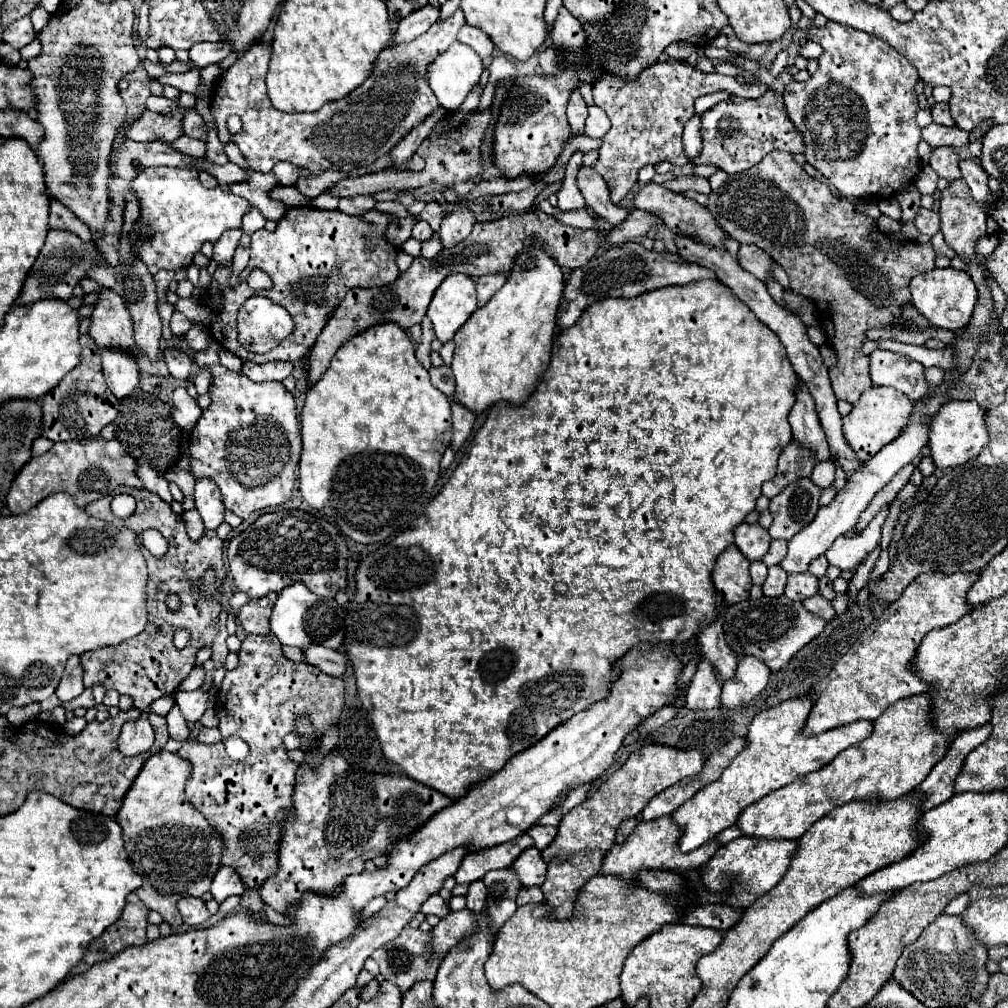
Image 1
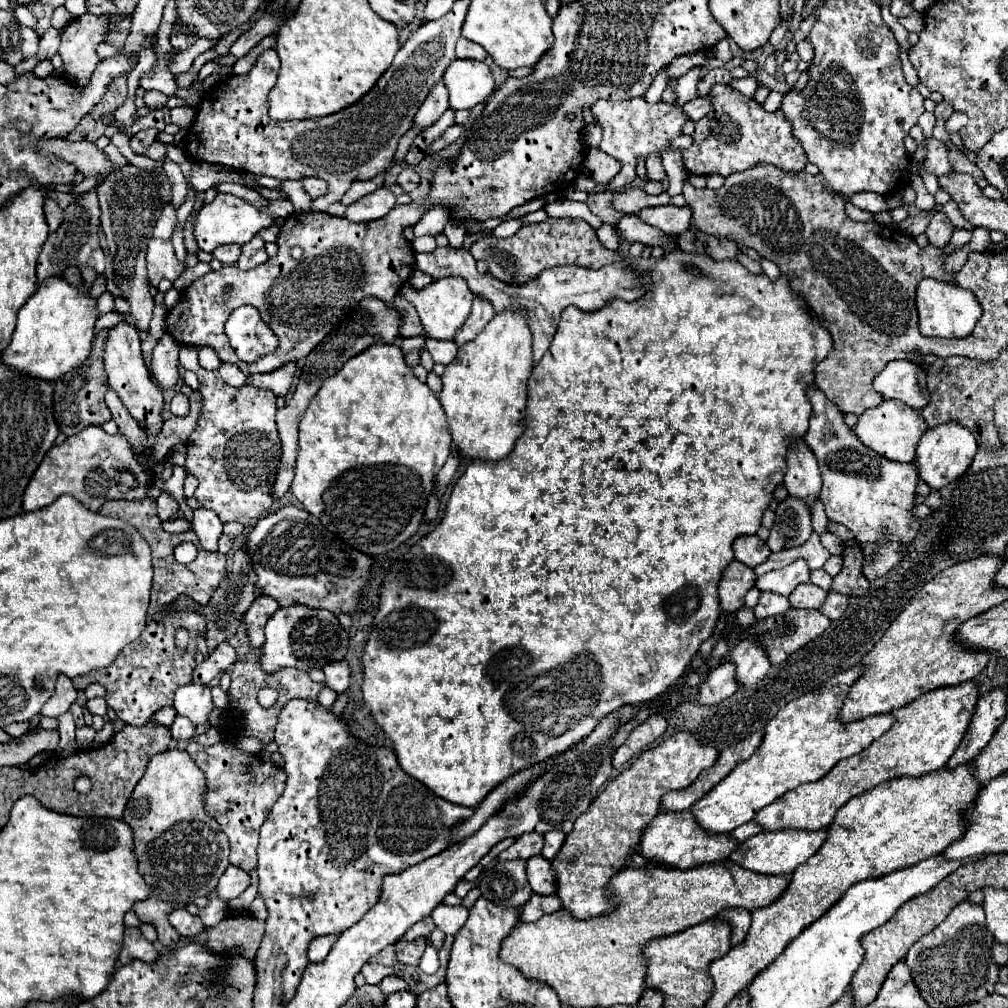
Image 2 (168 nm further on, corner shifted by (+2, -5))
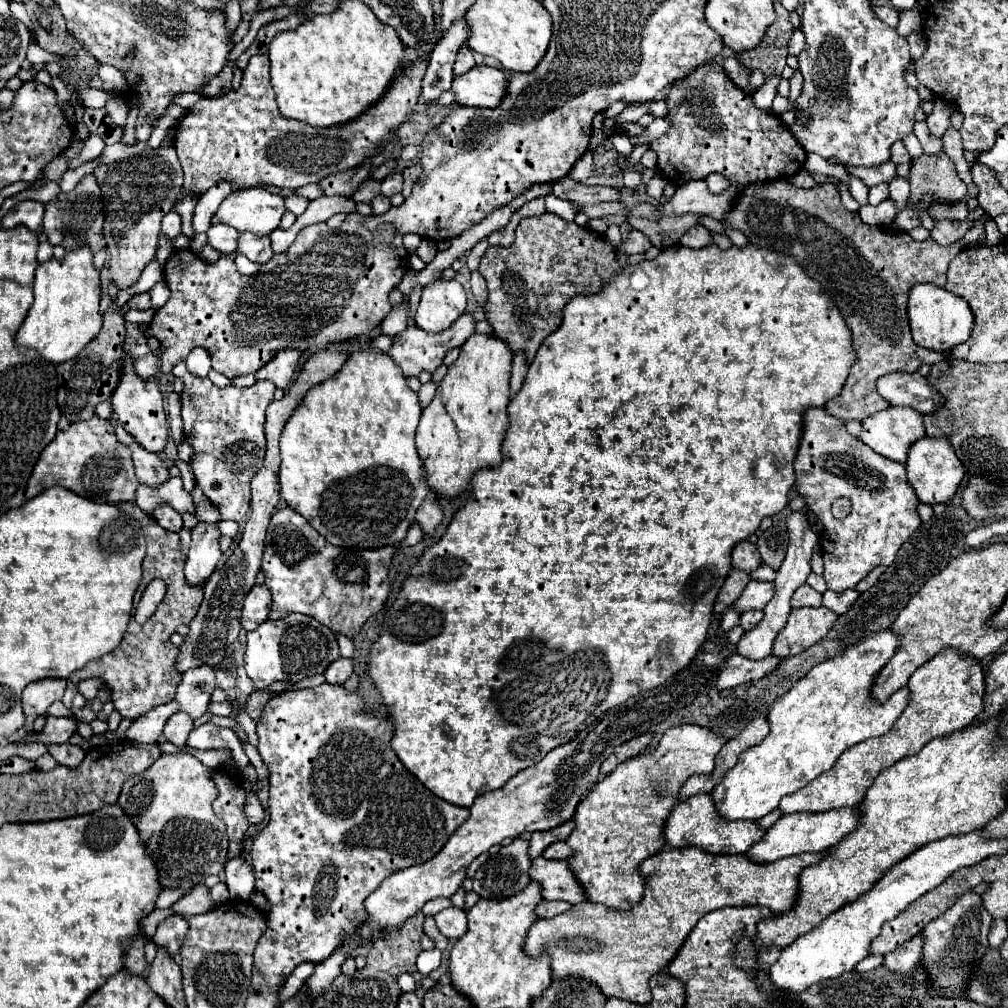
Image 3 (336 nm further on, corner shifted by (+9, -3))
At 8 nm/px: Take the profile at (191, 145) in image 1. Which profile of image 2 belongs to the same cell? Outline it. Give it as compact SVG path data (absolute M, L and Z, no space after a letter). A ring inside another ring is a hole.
M155 140L155 142L145 150L145 156L151 158L151 160L161 160L163 156L167 156L167 150L165 150L165 148L167 148L167 144Z

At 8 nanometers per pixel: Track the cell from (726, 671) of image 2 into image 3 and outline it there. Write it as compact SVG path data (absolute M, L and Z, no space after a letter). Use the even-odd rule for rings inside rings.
M732 654L726 664L720 666L720 674L716 678L716 688L726 690L748 680L758 680L768 674L780 660L774 656L766 656L766 660L748 660L740 654Z

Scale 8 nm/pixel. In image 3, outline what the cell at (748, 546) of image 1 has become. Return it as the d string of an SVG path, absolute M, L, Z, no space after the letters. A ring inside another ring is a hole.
M744 540L744 542L738 542L732 550L732 566L734 568L740 568L740 570L756 570L758 564L762 564L762 558L758 554L758 548L756 544Z

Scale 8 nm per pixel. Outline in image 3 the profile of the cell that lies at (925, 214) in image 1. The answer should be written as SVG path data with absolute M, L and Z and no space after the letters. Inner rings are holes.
M979 205L970 212L970 216L964 222L958 222L958 220L940 220L940 222L936 222L930 234L940 244L952 244L956 240L962 240L964 234L966 234L966 230L974 224L974 220L980 218L983 214L985 214L985 211Z

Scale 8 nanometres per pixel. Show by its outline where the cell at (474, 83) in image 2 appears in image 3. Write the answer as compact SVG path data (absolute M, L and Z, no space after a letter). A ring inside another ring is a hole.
M476 64L462 76L452 80L452 92L456 102L462 106L484 106L492 108L504 96L508 74L504 70L496 70L484 64Z

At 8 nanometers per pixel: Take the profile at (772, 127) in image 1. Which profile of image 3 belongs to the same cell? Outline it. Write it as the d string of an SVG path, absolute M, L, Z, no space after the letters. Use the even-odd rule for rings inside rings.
M702 64L686 78L672 84L670 94L666 96L668 116L674 126L652 142L652 150L658 154L658 168L670 180L672 186L682 186L690 180L702 180L712 172L724 174L732 186L746 186L750 182L792 178L806 162L806 152L790 136L786 124L776 116L762 112L754 106L752 96L738 88L724 72L720 64Z

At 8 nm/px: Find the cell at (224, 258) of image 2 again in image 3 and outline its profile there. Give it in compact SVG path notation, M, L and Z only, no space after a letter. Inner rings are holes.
M214 224L210 226L208 234L208 244L218 250L222 256L230 256L236 250L236 240L238 240L238 232L232 226L222 226L222 224Z

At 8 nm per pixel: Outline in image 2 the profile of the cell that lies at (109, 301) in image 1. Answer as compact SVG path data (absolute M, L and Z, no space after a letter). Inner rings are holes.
M119 324L109 330L107 346L105 346L105 372L109 376L109 386L119 394L127 412L137 420L137 424L145 430L149 438L157 436L163 426L161 410L163 410L163 392L157 384L153 384L151 374L141 356L141 340L133 324Z

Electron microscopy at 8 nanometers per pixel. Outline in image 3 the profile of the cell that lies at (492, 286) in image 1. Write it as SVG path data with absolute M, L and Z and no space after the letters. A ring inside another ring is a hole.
M464 312L450 328L446 328L444 332L440 334L426 334L424 330L416 328L416 326L410 326L406 328L404 332L400 332L396 338L394 338L394 346L390 348L390 356L394 358L394 362L402 368L404 376L418 376L422 370L428 370L428 372L434 372L440 364L442 364L442 358L444 354L450 350L450 348L458 348L466 342L466 338L470 338L472 334L476 332L476 318L472 312Z

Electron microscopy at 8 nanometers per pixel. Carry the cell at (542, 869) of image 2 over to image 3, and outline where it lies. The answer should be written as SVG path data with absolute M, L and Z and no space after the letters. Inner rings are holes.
M542 856L534 858L530 866L530 880L540 884L542 896L548 900L566 900L570 904L586 900L564 860L546 860Z

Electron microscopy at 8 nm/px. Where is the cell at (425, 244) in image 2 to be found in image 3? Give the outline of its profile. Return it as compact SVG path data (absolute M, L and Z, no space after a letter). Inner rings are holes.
M422 238L418 248L416 248L416 254L422 258L422 262L432 262L432 258L436 256L438 248L436 248L436 242L434 240L428 240L428 238Z

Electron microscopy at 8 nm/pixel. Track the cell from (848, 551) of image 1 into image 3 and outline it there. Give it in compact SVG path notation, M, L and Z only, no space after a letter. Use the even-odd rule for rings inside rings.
M762 564L762 566L758 566L754 572L750 572L750 576L754 578L754 580L774 580L776 578L776 570L772 568L772 566L766 566L766 564Z

